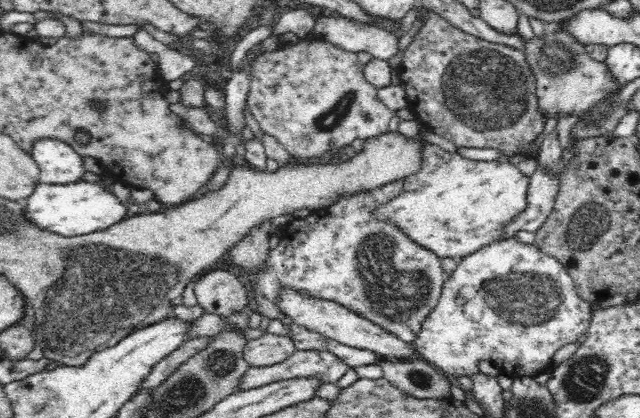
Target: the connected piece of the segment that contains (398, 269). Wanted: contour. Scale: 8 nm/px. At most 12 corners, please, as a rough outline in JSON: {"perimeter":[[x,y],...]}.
{"perimeter":[[403,180],[292,219],[248,270],[260,313],[282,286],[414,344],[440,257],[375,218]]}

